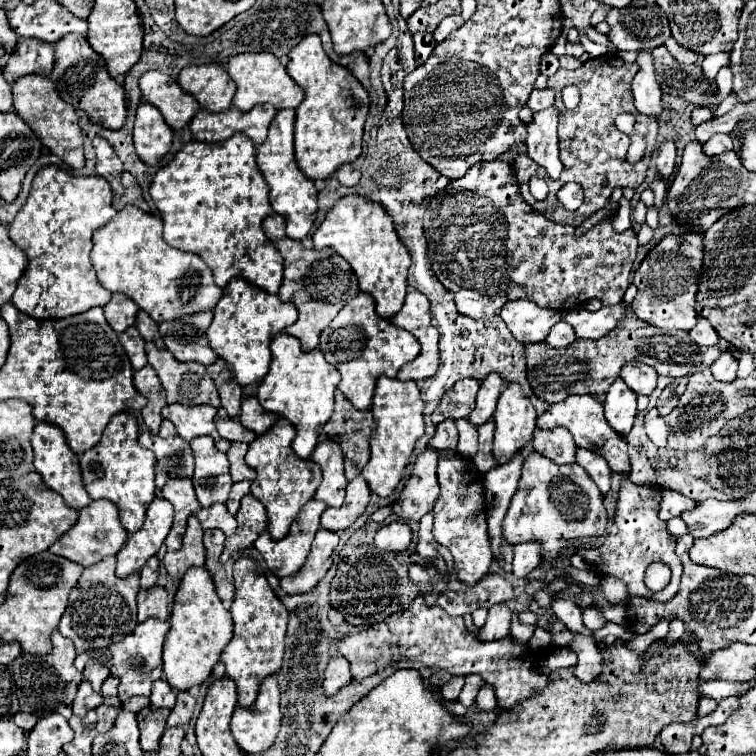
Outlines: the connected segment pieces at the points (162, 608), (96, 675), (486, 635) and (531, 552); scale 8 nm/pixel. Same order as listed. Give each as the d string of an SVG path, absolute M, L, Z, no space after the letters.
M153 585L149 589L139 589L137 607L139 607L139 621L145 621L149 617L165 621L169 617L167 591L161 585Z
M91 649L75 659L75 667L85 675L85 679L93 685L93 689L101 689L103 681L111 675L109 671L111 653L107 649Z
M493 605L485 625L475 633L479 641L499 641L511 635L511 611L507 605Z
M537 543L515 545L515 557L513 557L513 575L515 577L525 579L539 563L541 563L541 555L539 555Z

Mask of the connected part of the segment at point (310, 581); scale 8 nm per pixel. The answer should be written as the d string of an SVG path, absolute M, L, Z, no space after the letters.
M319 529L315 535L315 541L311 545L311 551L307 555L307 561L303 563L303 569L297 571L295 575L281 579L283 591L287 591L289 595L311 591L321 581L321 577L329 571L329 567L333 563L331 555L333 555L337 543L339 543L337 533Z

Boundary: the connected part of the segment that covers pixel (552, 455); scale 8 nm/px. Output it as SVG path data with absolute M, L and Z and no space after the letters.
M557 427L553 431L537 429L533 435L533 449L557 465L575 463L577 447L573 443L571 433L565 431L565 427Z

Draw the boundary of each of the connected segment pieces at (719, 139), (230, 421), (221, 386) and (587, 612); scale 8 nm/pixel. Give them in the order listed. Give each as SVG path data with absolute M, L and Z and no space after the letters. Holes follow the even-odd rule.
M717 133L705 143L705 155L707 157L715 157L715 155L721 155L721 153L731 151L731 149L733 149L733 139L725 133Z
M229 417L222 420L217 419L217 431L221 437L229 439L230 442L251 443L255 439L255 433L251 433L239 421ZM223 425L227 425L227 427L223 429Z
M217 359L213 365L207 367L211 379L217 385L219 397L221 397L221 407L227 411L229 417L235 417L241 409L241 385L233 379L231 371L227 369L227 363L223 359Z
M591 607L591 609L583 609L583 623L585 623L587 629L597 631L597 629L601 629L605 625L605 619L595 607Z

